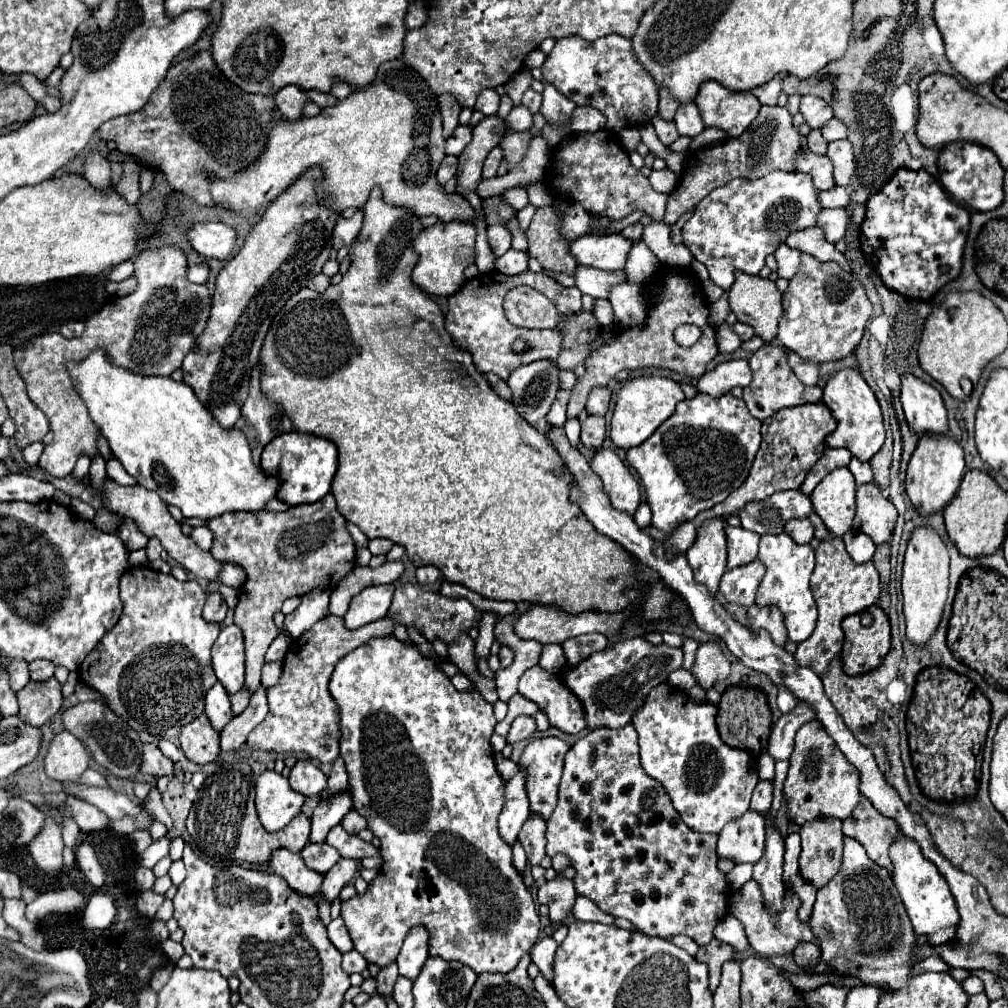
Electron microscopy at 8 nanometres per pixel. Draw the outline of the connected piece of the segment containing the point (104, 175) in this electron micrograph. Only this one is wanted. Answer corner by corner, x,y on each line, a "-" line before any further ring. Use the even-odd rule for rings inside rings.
90,153
90,157
84,163
84,177
90,181
92,187
96,189
114,189
112,181
110,181
110,163
108,159
100,157
98,153

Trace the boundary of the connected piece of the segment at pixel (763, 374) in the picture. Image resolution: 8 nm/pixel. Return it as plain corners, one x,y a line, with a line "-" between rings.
766,343
764,347
760,347
758,351
752,353
748,363
750,363
750,369
754,373
754,379
744,389
742,399
748,407
748,411
752,413
752,417
764,421
784,407
796,407
796,405
804,405
804,403
820,403
822,401
820,387
808,387
792,373
792,367
788,365
788,351
784,351
782,347

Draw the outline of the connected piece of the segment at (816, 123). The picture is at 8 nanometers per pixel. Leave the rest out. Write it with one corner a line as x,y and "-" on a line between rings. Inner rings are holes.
804,95
802,97
802,103
800,103
800,113
804,115
806,123
812,127
812,129
822,129
832,117
832,107
820,99
820,97
814,97
814,95

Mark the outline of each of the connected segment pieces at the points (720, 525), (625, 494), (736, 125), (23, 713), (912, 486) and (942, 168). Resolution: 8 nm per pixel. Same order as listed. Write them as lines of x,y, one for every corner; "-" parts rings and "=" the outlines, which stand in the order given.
706,521
696,533
696,541
686,551
698,583
708,585
712,593
718,591
720,577
726,571
726,521
=
598,449
590,461
592,471
604,481
604,491
610,495
612,507
634,515
640,505
640,487
630,469
612,449
=
706,81
706,85
700,87
696,105
706,127
718,127
730,137
740,137
756,119
762,107
750,91
732,93
730,89
724,89
714,81
=
50,677
48,681
30,681
16,695
20,703
18,717
34,727
44,725
62,707
62,685
56,677
=
924,435
918,441
916,451
912,453
912,459
908,463
908,471
906,471
906,493
912,501
912,505
920,511
920,513
934,513
946,507
946,503
950,503
960,487
960,481
964,477
966,471
966,463
964,463
964,449
962,445
950,437
932,437
932,435
=
954,141
944,145
938,155
938,171
940,171
940,183
944,189
962,205
974,207
976,211
992,211
996,209
1002,199
1002,183
1004,183
1004,169
998,161
998,157
984,145
976,145
970,141

